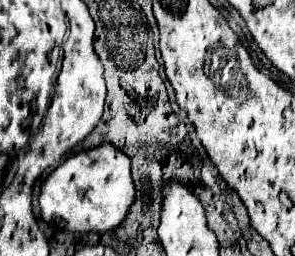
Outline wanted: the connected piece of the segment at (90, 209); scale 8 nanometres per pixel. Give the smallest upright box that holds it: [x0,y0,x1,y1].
[40,142,134,232]

